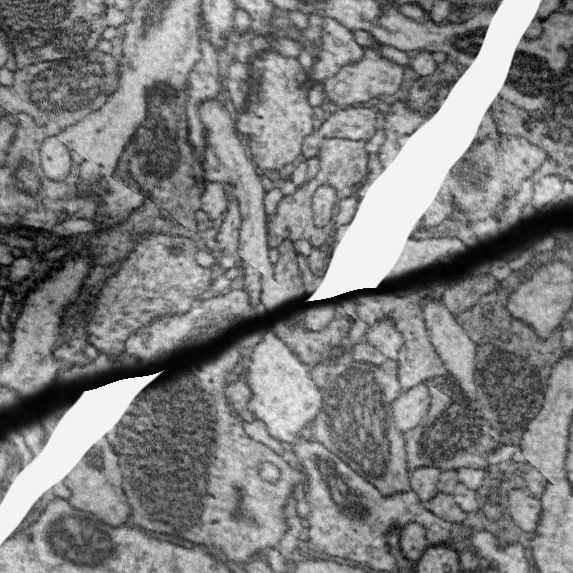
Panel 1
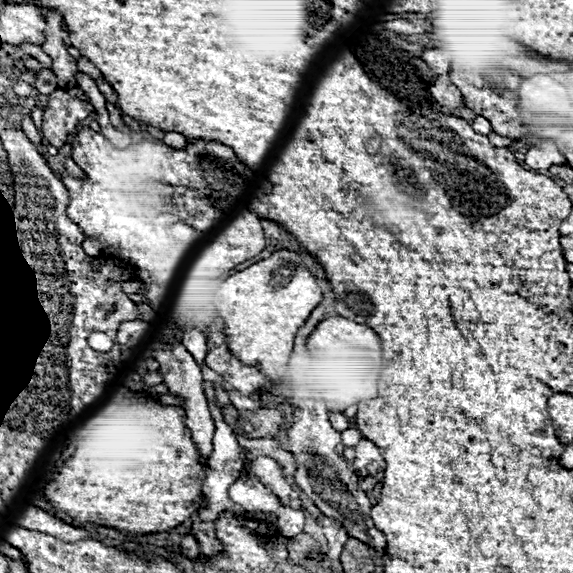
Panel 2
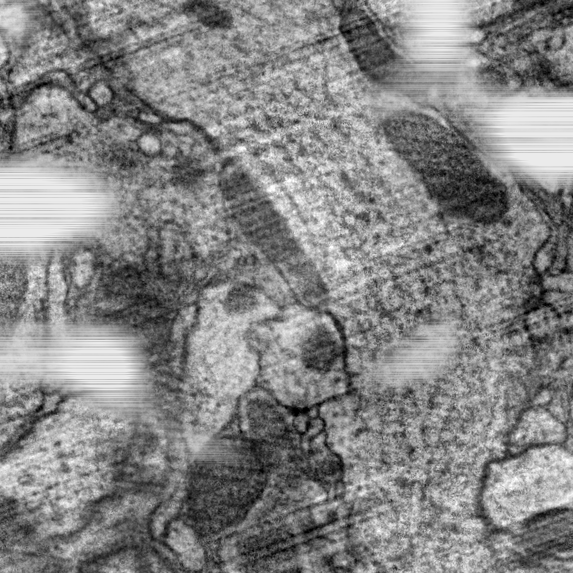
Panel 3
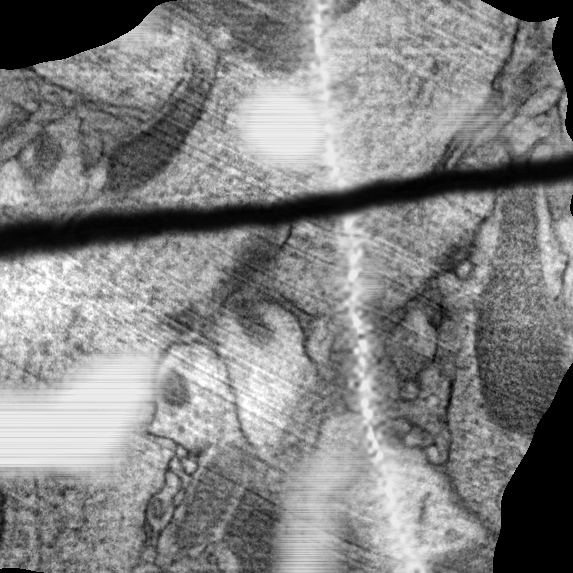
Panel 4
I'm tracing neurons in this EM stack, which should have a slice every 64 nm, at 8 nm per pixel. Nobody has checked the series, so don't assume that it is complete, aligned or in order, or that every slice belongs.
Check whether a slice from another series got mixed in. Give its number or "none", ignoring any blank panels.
1

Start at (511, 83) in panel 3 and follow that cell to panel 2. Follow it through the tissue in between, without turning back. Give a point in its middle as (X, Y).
(488, 90)

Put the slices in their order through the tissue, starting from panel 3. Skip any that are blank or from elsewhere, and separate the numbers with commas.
3, 4, 2

